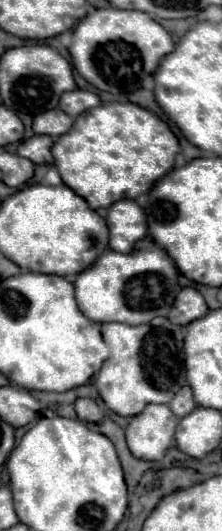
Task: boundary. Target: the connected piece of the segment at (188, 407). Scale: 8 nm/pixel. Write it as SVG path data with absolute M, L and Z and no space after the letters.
M190 386L180 388L180 390L176 392L176 396L174 396L174 400L170 402L170 410L172 410L178 418L188 416L194 408L196 408L196 402L194 402L194 396L192 396Z

